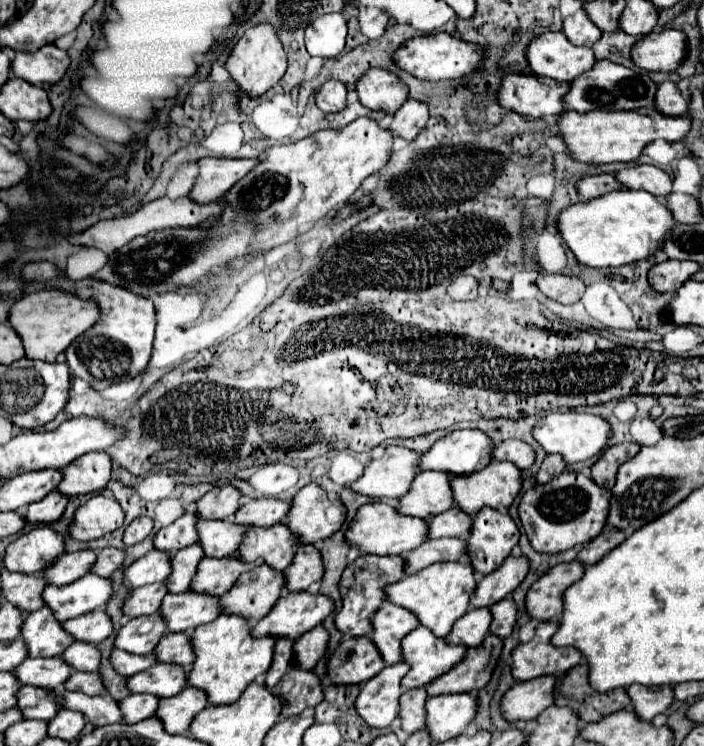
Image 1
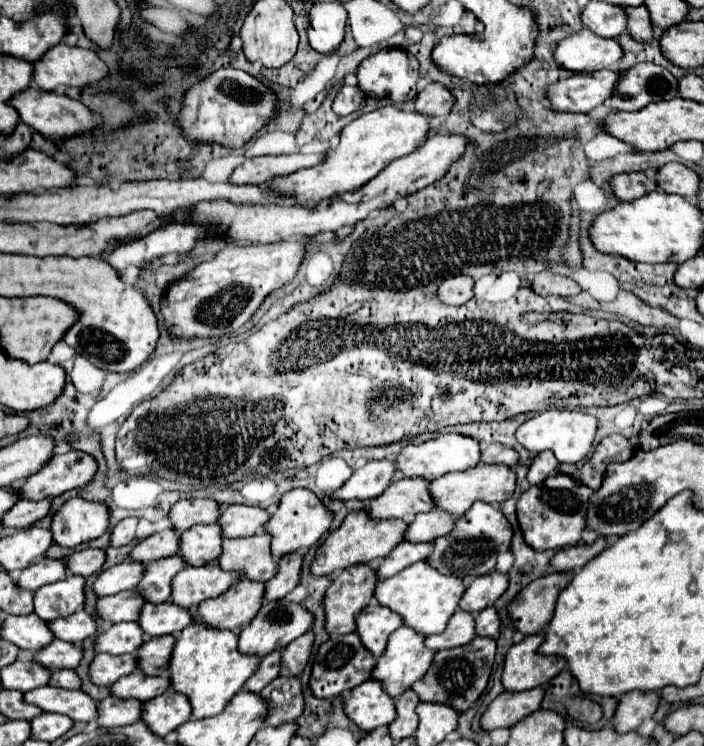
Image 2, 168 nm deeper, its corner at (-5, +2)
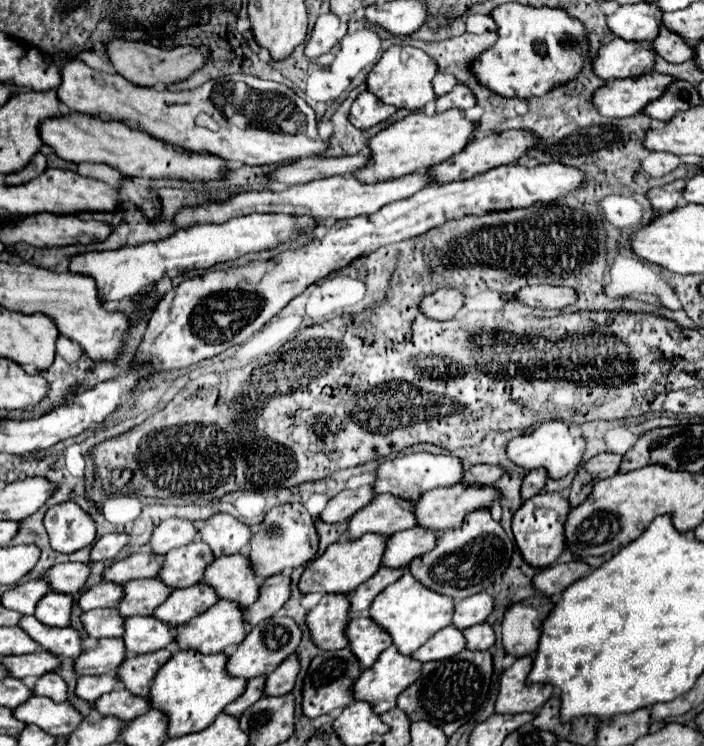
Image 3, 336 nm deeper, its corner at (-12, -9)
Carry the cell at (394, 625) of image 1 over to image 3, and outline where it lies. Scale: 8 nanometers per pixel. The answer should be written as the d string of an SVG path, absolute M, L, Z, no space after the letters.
M364 616L350 618L346 624L346 634L348 634L348 648L360 660L362 670L370 668L380 656L380 652L392 644L388 632L380 630L376 622Z

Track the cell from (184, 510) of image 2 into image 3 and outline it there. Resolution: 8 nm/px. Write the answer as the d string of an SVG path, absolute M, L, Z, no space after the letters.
M170 518L152 530L152 536L148 540L148 548L152 550L154 556L162 558L164 552L188 544L190 540L194 540L196 534L198 534L196 524L192 524L190 520Z

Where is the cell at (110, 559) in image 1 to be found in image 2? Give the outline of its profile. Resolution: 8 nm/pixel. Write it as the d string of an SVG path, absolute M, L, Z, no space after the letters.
M83 549L75 551L71 557L67 557L67 569L75 575L91 577L101 571L107 555L105 549Z

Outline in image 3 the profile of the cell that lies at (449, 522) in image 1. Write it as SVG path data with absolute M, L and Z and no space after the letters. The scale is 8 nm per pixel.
M414 526L412 530L396 532L388 538L386 550L382 556L382 566L388 568L404 568L410 564L412 558L430 552L436 544L436 532Z

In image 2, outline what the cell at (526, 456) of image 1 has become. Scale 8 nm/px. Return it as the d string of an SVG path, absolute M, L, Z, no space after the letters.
M489 445L489 447L483 447L481 461L483 463L497 463L497 465L503 463L503 465L515 467L519 457L517 457L515 449L509 449L507 445Z

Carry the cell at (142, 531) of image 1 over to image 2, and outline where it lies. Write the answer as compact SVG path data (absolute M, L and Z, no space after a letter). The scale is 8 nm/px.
M131 517L131 519L123 519L121 523L117 523L111 531L111 545L113 547L123 547L135 541L135 529L137 529L139 519Z

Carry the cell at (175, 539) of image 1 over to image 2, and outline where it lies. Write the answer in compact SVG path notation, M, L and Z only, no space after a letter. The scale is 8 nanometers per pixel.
M167 527L159 533L149 535L141 543L137 543L133 547L129 559L139 561L139 563L157 561L157 559L171 557L171 555L179 553L179 545L181 545L181 533L177 533L177 529L173 529L173 527Z

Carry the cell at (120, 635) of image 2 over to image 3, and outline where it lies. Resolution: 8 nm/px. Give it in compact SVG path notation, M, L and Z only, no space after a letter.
M100 638L94 650L84 650L74 660L74 672L78 676L98 676L106 672L116 672L126 656L122 638Z

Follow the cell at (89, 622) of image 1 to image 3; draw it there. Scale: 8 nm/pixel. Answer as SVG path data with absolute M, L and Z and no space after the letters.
M22 616L18 624L34 642L38 642L44 650L54 656L80 656L80 636L72 628L52 628L38 622L34 616Z

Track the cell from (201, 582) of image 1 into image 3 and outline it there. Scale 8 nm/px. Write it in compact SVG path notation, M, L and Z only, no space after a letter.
M196 584L192 588L184 590L174 590L164 604L160 604L154 612L154 618L170 624L170 626L180 626L196 616L200 612L206 612L212 604L216 604L216 592L208 588L206 584Z

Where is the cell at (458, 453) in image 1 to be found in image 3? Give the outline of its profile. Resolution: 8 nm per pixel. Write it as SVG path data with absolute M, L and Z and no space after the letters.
M414 452L414 454L406 454L388 462L382 462L376 470L374 470L374 494L382 494L388 492L392 496L398 496L402 500L416 500L420 498L424 492L432 490L432 488L440 488L440 486L454 486L464 474L464 466L458 458L450 456L450 454L428 454L428 452Z

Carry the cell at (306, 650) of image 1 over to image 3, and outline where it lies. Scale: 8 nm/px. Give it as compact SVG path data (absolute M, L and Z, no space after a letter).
M296 654L288 656L288 660L284 660L284 664L280 664L276 668L276 672L266 676L264 696L284 696L284 694L288 694L294 688L298 670L300 670L298 656Z

